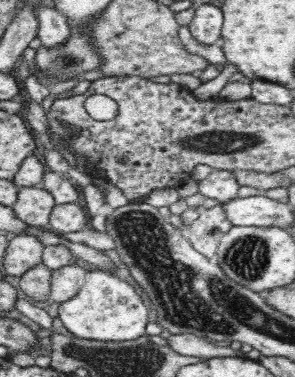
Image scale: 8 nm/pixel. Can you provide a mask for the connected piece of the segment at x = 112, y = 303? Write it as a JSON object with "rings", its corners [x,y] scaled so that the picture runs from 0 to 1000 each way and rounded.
{"rings":[[[359,716],[292,721],[278,764],[251,790],[200,809],[197,830],[220,870],[261,897],[356,907],[458,902],[492,889],[492,862],[505,844],[492,804],[478,798],[451,756],[403,743]]]}

